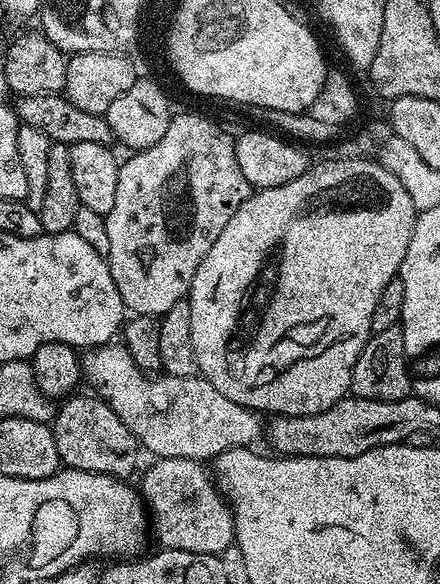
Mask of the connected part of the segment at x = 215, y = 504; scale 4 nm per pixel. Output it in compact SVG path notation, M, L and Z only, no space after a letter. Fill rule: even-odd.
M156 458L154 462L155 464L143 475L141 498L145 504L146 510L149 512L149 523L153 528L153 539L159 542L158 546L169 551L188 551L189 553L209 553L210 555L222 556L224 554L223 550L225 550L227 546L230 548L235 542L235 515L231 512L231 505L227 502L223 492L219 490L212 472L208 470L208 468L206 471L206 469L203 468L206 466L197 459Z

